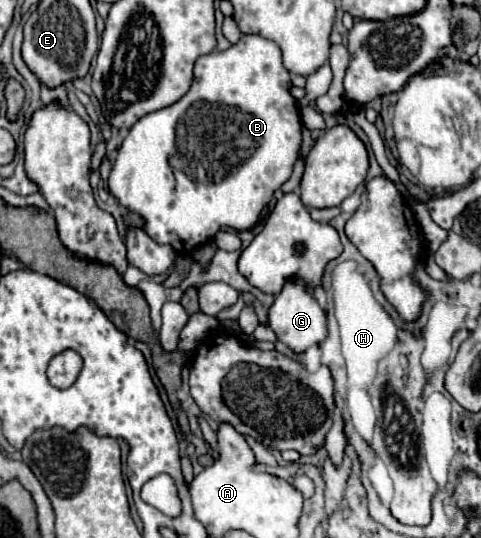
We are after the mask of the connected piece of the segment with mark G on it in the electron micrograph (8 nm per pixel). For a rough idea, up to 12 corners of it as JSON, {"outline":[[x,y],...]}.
{"outline":[[301,278],[285,282],[267,322],[295,354],[323,342],[325,310]]}

